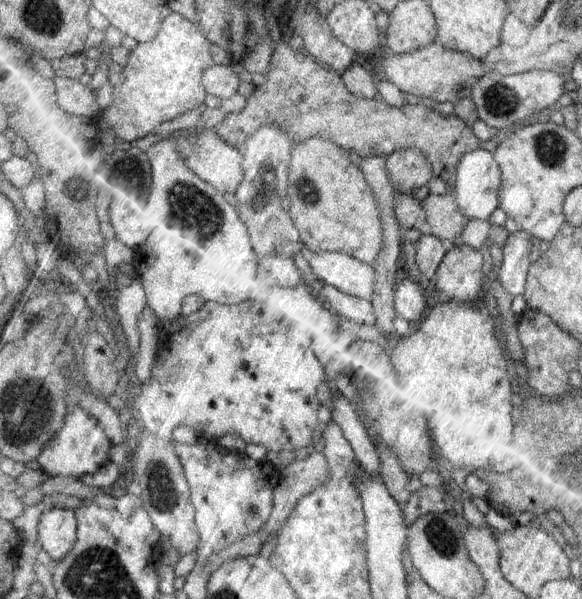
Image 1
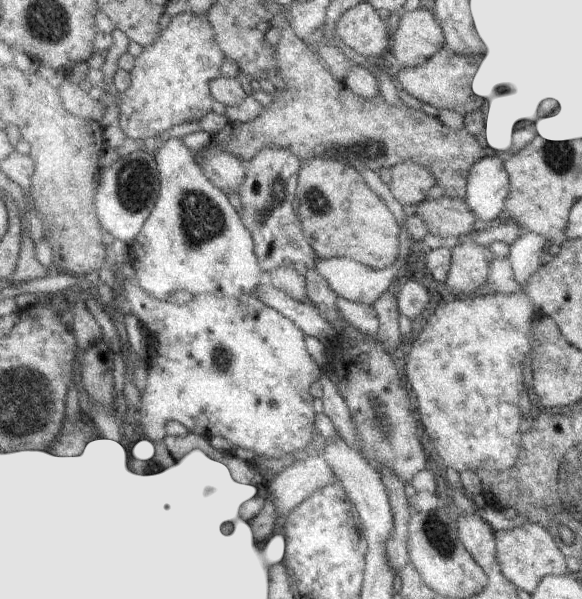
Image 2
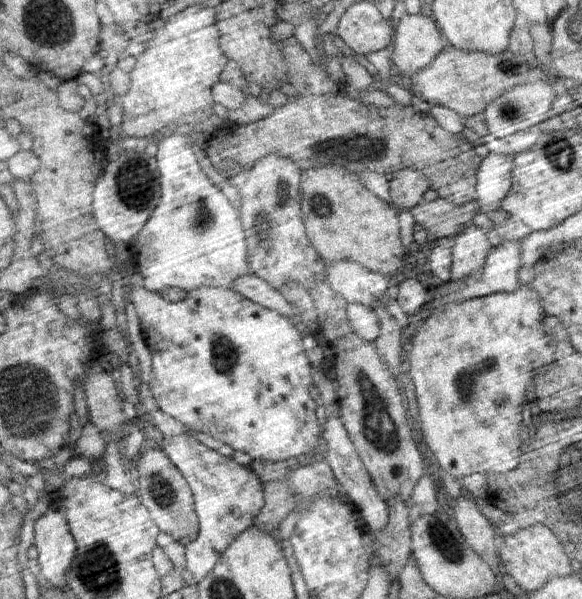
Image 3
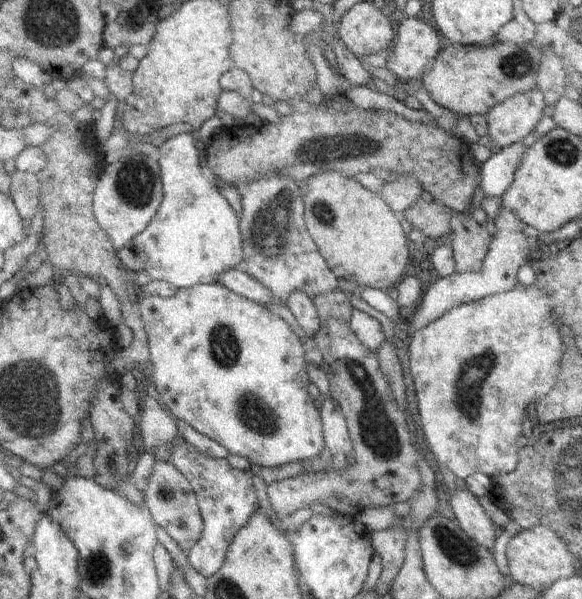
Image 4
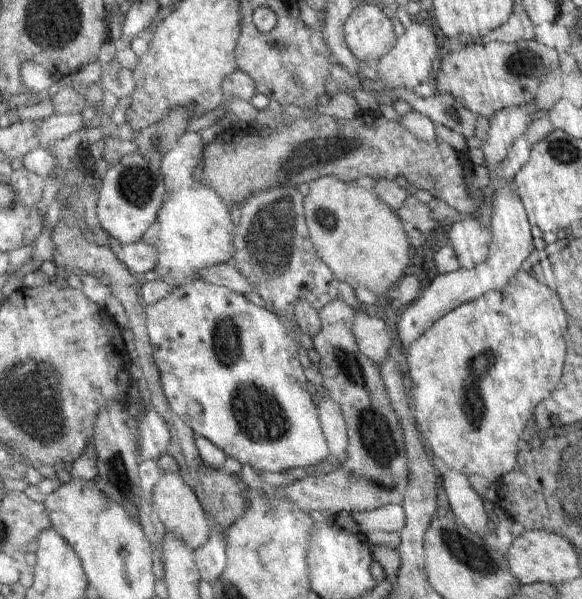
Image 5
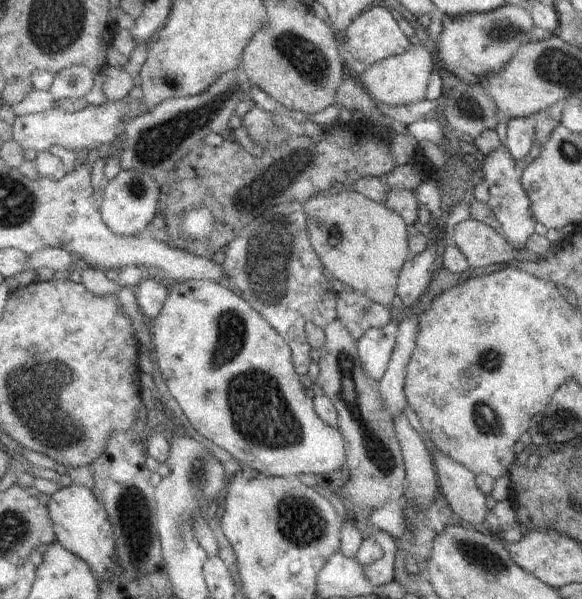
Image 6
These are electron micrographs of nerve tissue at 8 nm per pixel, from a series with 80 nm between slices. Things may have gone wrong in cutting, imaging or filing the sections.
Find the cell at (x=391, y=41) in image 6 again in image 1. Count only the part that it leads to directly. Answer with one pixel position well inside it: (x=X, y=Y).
(x=353, y=22)

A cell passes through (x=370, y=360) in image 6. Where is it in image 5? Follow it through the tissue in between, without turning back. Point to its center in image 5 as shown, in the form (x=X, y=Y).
(x=375, y=338)

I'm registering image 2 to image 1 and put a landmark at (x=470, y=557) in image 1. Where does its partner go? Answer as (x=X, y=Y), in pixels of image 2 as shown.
(x=464, y=552)

